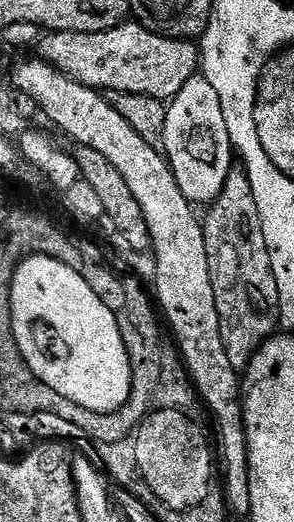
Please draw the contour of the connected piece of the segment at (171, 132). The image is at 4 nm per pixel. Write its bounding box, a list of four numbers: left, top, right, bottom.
[165,76,236,204]

